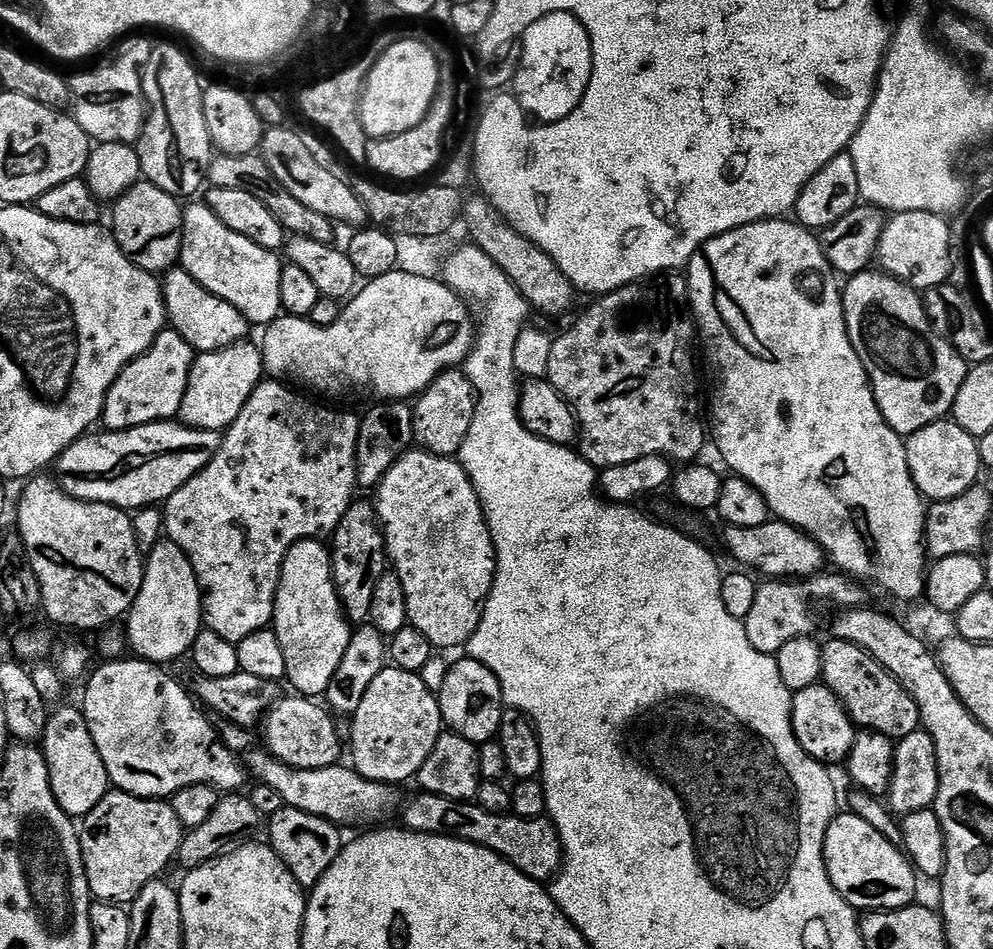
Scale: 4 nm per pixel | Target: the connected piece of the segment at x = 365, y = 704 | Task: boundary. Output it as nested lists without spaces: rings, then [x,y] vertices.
[[[385,666],[378,678],[370,682],[370,690],[366,690],[350,720],[351,767],[367,780],[377,780],[379,784],[389,786],[397,786],[419,773],[422,762],[430,758],[430,750],[434,750],[434,742],[438,742],[445,727],[437,693],[422,682],[420,673],[391,666]]]

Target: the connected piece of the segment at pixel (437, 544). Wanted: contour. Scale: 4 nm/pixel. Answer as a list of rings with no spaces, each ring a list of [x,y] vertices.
[[[409,450],[390,466],[374,495],[387,559],[406,590],[411,627],[422,630],[436,650],[467,645],[496,577],[496,547],[466,470],[459,459]]]

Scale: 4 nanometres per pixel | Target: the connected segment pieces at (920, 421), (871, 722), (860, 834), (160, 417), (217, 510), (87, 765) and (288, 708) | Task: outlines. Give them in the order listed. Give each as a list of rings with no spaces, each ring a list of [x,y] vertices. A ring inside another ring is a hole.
[[[883,270],[872,271],[859,272],[843,285],[844,321],[848,327],[850,342],[858,358],[862,358],[862,366],[872,384],[878,410],[882,410],[882,418],[886,418],[888,425],[899,436],[909,438],[916,431],[945,419],[951,413],[970,366],[933,330],[921,293],[917,289],[903,284]]]
[[[829,640],[822,648],[822,683],[842,702],[853,724],[869,732],[886,734],[896,742],[921,727],[914,698],[910,698],[907,690],[865,648],[845,640]]]
[[[841,811],[830,822],[824,839],[824,861],[830,882],[851,908],[891,910],[907,908],[917,899],[918,873],[904,852],[890,846],[888,836],[868,820],[852,812]]]
[[[165,330],[158,334],[158,338],[142,355],[131,360],[129,364],[120,371],[118,378],[110,386],[104,403],[104,414],[102,424],[109,432],[125,432],[127,428],[137,428],[147,424],[159,424],[171,421],[179,417],[182,398],[186,394],[186,386],[190,378],[194,350],[174,330]]]
[[[261,382],[250,394],[246,406],[242,406],[242,414],[223,433],[218,454],[194,478],[190,478],[163,505],[164,531],[167,539],[173,540],[178,547],[190,558],[190,566],[194,566],[194,574],[200,583],[200,590],[204,602],[203,627],[227,642],[238,645],[242,638],[250,638],[250,634],[265,631],[271,625],[274,606],[276,605],[276,591],[280,585],[280,575],[286,554],[300,540],[310,540],[316,537],[324,538],[335,532],[338,522],[346,514],[346,510],[357,499],[358,477],[356,474],[356,451],[360,437],[359,415],[352,412],[335,412],[324,404],[315,404],[304,396],[295,396],[289,385],[284,382]]]
[[[79,707],[60,708],[49,715],[42,737],[42,751],[46,758],[46,766],[50,774],[50,790],[54,790],[54,798],[58,806],[73,818],[83,818],[110,790],[110,781],[106,774],[106,762],[102,762],[102,754],[98,754],[98,746],[94,746],[94,738],[90,738],[90,726],[86,726],[86,718]]]
[[[295,698],[296,700],[277,699],[263,717],[264,744],[271,755],[291,768],[318,770],[331,768],[337,763],[342,744],[335,733],[337,721],[332,721],[327,707],[319,708],[317,701],[312,698]]]

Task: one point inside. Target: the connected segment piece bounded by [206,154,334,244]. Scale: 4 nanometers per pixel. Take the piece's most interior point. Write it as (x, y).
(251, 173)

